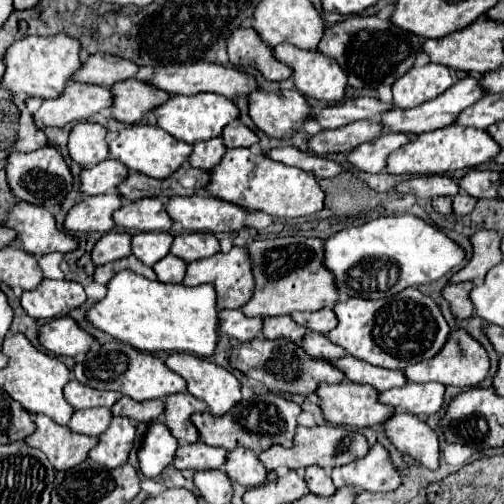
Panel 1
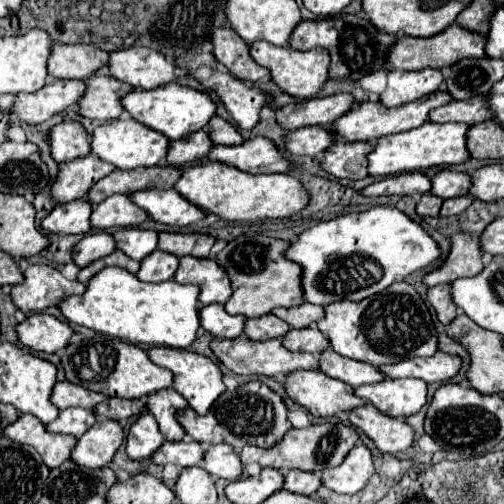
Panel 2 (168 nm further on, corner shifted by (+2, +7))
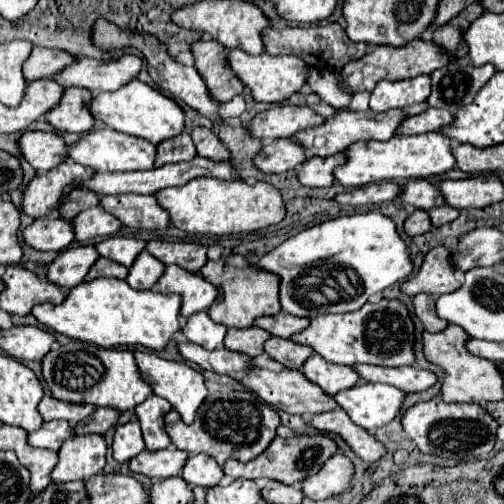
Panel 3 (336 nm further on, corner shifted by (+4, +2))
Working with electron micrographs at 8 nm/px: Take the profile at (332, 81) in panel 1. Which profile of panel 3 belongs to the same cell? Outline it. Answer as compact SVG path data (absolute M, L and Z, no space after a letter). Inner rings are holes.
M233 49L233 51L227 51L227 65L233 71L233 75L239 77L245 87L251 89L251 97L255 101L263 101L263 103L277 103L281 99L287 99L293 93L297 93L301 89L301 85L307 81L305 61L301 61L299 57L293 57L293 55L271 57L267 53L261 53L261 55L251 57L251 55L243 53L241 49Z

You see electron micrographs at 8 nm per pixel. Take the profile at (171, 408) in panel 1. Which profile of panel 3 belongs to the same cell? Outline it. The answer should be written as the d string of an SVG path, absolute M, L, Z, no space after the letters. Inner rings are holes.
M155 395L147 397L143 403L135 407L135 415L141 423L143 441L145 441L147 451L159 451L171 445L171 439L165 433L165 425L163 425L163 417L169 409L171 409L169 401L155 397Z

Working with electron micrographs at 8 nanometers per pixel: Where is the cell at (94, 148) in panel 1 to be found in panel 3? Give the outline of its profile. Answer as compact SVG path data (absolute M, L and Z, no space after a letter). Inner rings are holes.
M25 131L19 137L19 149L23 159L37 171L49 171L65 161L67 157L67 145L57 133L45 133L45 131Z

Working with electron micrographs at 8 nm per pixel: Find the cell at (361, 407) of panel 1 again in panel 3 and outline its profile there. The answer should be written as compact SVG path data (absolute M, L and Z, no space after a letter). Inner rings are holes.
M253 367L247 371L245 377L239 379L239 383L257 393L267 405L271 405L273 409L279 409L279 411L285 411L289 415L301 415L301 417L307 417L307 415L317 415L317 413L325 413L325 411L333 411L337 409L337 403L333 401L331 395L325 395L315 383L311 383L301 371L293 371L293 369L283 369L279 373L275 371L269 371L269 369L259 369L259 367Z

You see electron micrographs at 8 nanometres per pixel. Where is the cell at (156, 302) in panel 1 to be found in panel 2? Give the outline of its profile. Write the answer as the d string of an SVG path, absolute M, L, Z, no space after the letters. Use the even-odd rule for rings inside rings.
M107 266L89 280L87 292L69 296L59 304L67 320L91 328L101 334L147 346L189 348L197 340L199 324L199 286L179 284L175 280L151 284L139 280L135 274Z

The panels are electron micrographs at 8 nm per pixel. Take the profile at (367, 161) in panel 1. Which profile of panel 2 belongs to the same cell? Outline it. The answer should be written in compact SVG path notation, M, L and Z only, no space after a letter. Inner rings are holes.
M335 142L325 154L319 156L323 168L333 174L335 178L349 178L359 180L365 178L367 172L367 156L375 144L371 142L359 142L359 144L347 144L347 142Z

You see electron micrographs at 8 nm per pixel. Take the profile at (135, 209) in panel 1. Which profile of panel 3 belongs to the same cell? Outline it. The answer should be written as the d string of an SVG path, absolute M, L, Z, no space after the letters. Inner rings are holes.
M99 205L81 211L77 217L73 217L71 225L73 225L77 241L87 241L87 239L95 239L95 237L109 237L121 229L121 223L113 215L99 209Z

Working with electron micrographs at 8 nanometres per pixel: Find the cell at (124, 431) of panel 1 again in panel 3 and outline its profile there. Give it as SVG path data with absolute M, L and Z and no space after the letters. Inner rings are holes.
M83 435L71 437L57 451L57 465L51 473L51 483L67 481L85 481L97 475L105 465L107 443L101 435Z

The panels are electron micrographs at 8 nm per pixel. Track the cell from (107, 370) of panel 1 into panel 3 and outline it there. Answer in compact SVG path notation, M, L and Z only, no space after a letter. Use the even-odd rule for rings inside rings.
M69 341L67 345L53 343L51 351L43 357L41 365L43 379L49 385L53 397L69 403L111 407L123 413L135 409L151 395L149 385L139 375L133 353L127 349L101 349L97 345L85 345L81 341Z

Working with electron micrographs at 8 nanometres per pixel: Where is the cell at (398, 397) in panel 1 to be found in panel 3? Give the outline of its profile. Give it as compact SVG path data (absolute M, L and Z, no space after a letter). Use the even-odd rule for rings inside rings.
M381 383L355 385L333 395L335 403L349 415L349 419L367 431L375 431L395 419L401 411L403 397L403 391Z

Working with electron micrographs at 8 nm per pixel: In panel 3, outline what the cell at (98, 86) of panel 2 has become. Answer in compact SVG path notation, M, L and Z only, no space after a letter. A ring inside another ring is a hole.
M81 87L65 89L61 101L45 115L45 121L59 133L87 133L93 129L93 115L89 111L91 93Z

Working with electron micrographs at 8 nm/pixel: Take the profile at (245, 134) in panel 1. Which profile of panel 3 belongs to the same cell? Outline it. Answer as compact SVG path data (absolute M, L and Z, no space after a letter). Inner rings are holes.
M197 127L191 131L195 149L199 157L211 159L211 161L227 161L229 159L229 151L227 147L217 139L217 135L205 127Z

